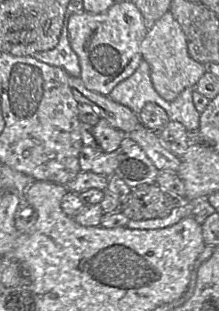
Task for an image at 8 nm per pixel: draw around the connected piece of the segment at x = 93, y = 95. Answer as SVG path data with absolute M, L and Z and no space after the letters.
M68 73L67 75L77 102L91 106L100 119L105 119L124 134L129 134L141 126L138 116L130 108L113 101L109 96L89 90L80 77L73 77Z

